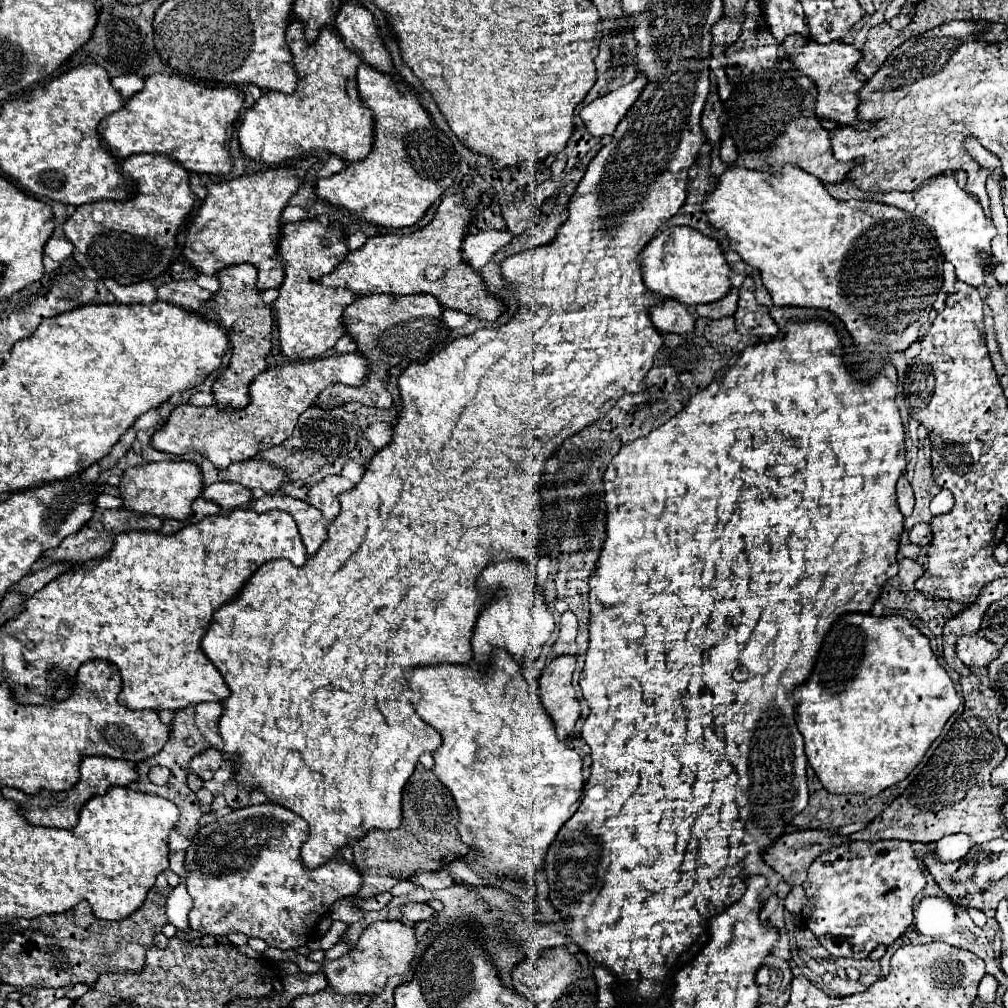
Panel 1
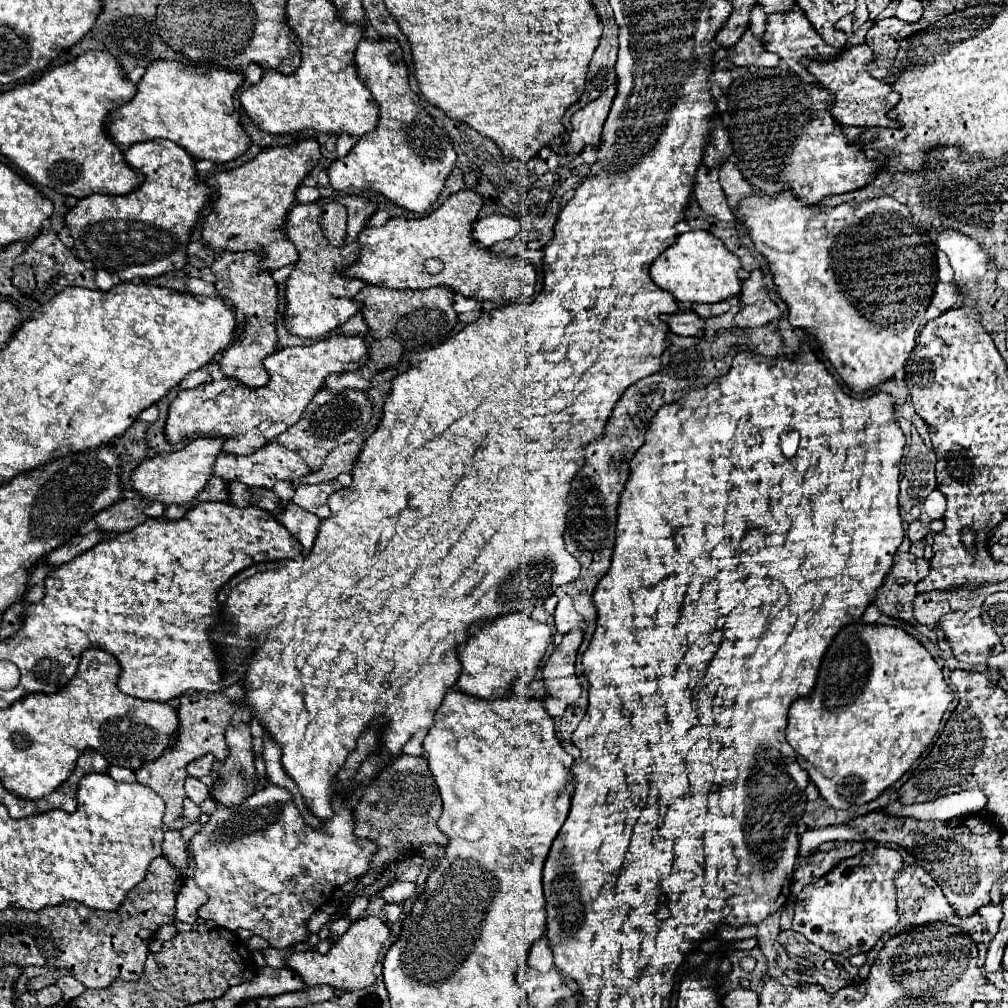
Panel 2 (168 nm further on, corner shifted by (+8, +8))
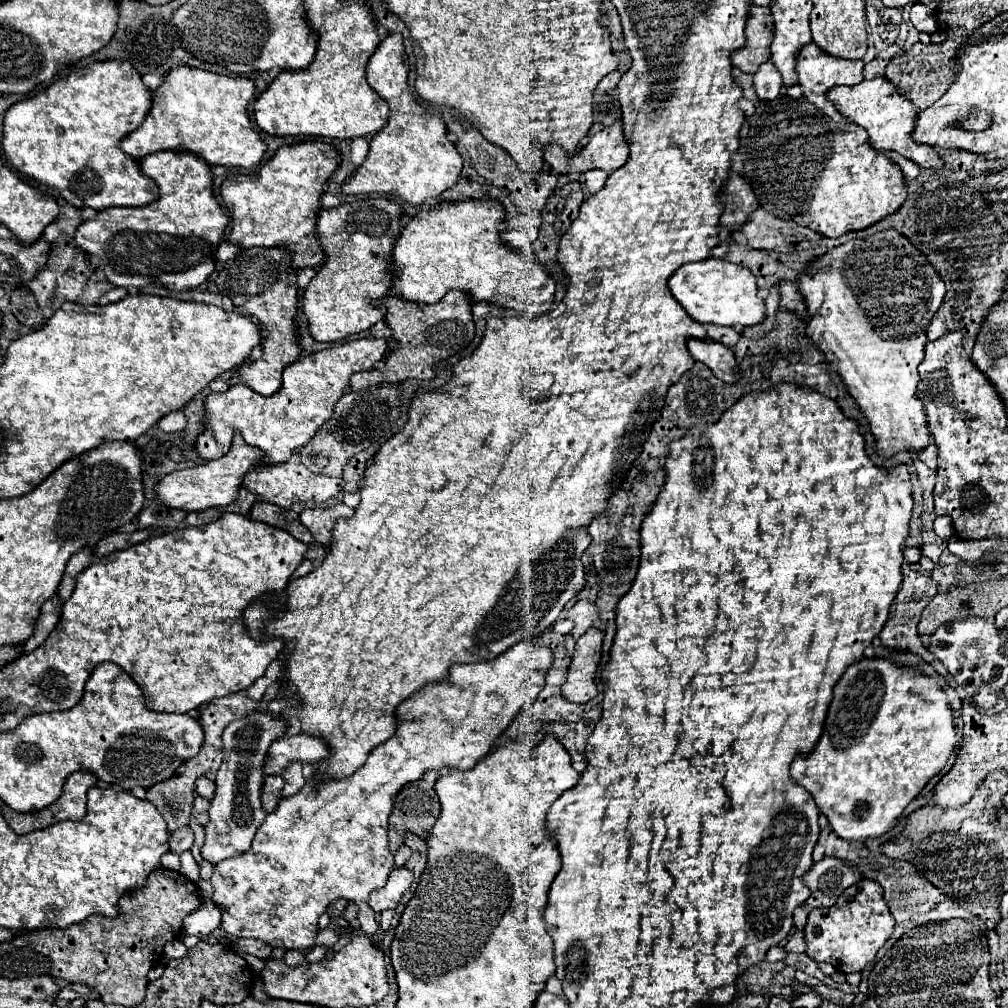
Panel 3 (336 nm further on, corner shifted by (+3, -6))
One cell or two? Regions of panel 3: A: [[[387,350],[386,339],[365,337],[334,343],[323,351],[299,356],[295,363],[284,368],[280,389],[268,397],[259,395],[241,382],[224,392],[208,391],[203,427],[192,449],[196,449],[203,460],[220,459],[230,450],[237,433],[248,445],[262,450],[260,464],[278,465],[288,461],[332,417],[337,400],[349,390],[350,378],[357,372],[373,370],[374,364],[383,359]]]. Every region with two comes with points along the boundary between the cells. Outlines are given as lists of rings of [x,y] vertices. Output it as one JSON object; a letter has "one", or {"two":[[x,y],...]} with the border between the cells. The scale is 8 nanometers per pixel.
{"A":"one"}

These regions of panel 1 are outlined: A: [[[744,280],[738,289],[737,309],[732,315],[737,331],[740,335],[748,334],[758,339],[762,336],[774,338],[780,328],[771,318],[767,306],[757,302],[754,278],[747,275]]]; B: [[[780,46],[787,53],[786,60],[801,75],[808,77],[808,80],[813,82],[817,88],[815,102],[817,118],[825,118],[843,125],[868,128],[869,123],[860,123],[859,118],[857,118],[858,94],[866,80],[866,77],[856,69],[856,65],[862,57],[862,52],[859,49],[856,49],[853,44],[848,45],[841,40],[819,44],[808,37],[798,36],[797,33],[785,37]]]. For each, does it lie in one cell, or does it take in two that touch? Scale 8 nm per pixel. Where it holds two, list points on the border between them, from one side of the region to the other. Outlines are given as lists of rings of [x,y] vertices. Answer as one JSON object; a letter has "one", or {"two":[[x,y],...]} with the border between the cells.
{"A":"one","B":"one"}

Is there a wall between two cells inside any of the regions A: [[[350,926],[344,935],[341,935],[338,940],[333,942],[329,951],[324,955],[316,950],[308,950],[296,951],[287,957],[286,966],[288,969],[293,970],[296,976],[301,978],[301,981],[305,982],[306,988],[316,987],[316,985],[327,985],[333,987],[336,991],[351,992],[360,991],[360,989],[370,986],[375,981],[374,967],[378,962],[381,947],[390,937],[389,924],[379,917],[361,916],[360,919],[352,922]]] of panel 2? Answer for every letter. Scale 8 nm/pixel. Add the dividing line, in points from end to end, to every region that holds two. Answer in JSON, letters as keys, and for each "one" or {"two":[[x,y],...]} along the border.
{"A":"one"}

